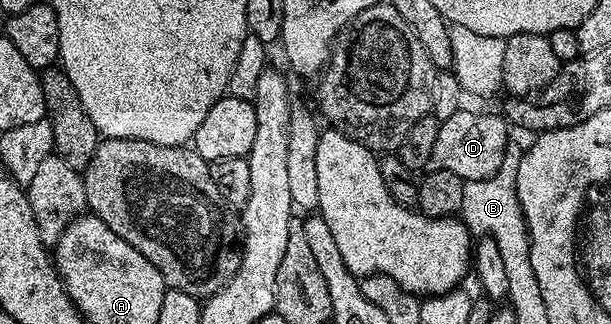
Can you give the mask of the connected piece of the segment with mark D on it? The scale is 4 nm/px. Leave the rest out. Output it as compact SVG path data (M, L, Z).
M469 107L458 109L452 119L443 121L438 126L436 143L430 156L433 168L452 171L465 182L488 179L506 158L506 129L508 130L507 119L498 113L477 113Z

